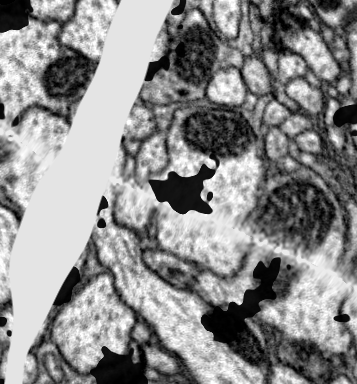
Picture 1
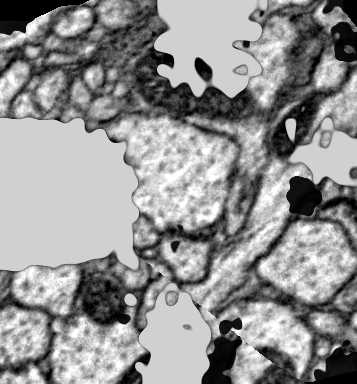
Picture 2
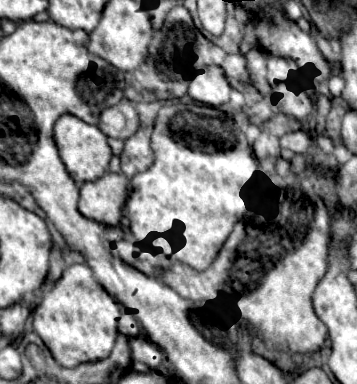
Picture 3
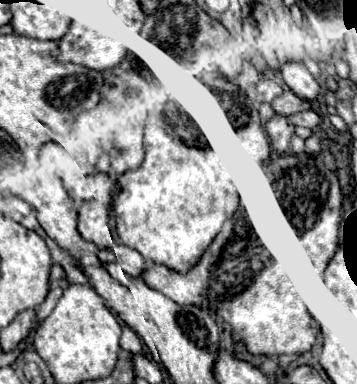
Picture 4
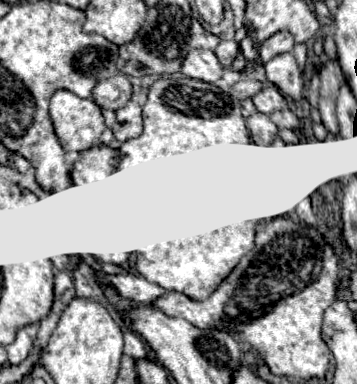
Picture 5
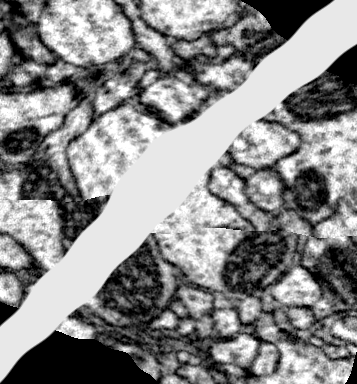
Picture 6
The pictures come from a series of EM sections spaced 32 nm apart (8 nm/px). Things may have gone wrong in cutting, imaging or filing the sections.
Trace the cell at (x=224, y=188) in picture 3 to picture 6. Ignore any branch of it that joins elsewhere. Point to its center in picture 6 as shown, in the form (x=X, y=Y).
(x=221, y=237)

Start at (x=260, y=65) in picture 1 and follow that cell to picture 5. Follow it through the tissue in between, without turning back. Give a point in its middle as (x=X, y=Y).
(x=227, y=51)

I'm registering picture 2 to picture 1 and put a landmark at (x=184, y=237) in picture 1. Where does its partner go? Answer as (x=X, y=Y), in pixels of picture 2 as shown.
(x=207, y=193)

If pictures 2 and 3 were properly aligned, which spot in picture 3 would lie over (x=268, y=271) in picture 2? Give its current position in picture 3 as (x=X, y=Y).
(x=75, y=276)

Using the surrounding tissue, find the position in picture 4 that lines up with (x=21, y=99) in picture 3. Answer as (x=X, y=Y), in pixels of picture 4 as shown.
(x=1, y=128)

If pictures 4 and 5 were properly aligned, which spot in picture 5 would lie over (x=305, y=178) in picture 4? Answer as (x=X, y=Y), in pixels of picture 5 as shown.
(x=299, y=242)

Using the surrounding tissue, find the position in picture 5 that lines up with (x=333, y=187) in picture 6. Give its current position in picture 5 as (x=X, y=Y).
(x=77, y=44)

